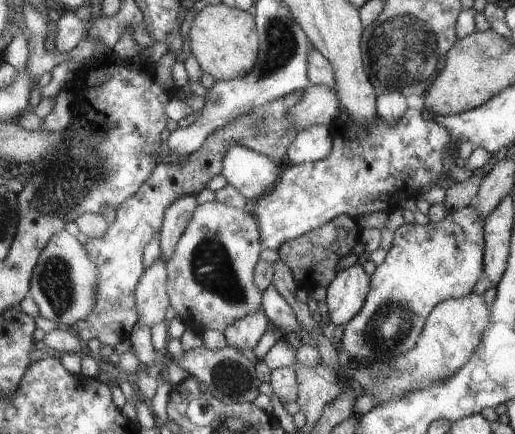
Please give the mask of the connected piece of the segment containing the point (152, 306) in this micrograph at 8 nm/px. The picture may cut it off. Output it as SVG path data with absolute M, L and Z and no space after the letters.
M159 256L158 260L144 273L137 286L137 309L139 321L152 328L164 322L166 310L171 306L167 287L168 261Z

